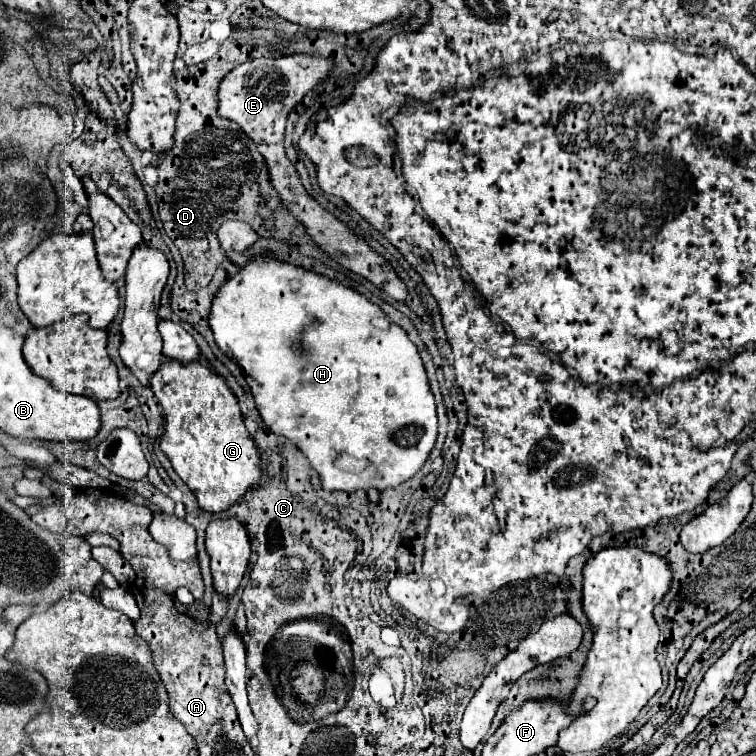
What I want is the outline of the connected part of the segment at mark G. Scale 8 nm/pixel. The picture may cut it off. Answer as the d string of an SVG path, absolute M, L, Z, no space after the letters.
M166 357L160 369L150 379L150 389L158 397L158 403L164 411L164 435L160 441L160 449L170 459L176 475L190 487L196 495L198 505L210 513L220 513L228 509L234 501L240 499L252 485L260 479L260 453L256 449L254 439L248 435L238 399L226 379L212 371L208 365L194 361L190 365L182 365L182 361L174 361Z

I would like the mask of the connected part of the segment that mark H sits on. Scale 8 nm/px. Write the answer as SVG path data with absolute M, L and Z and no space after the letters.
M266 255L266 257L254 259L250 265L240 269L236 277L230 277L220 287L220 291L214 297L208 323L212 327L212 333L214 333L214 339L216 339L218 347L242 367L266 427L272 433L290 439L306 455L310 465L316 469L324 491L330 491L330 493L336 493L336 491L354 493L358 489L362 489L362 491L368 491L368 489L384 491L388 487L398 487L400 483L412 479L422 469L422 465L426 463L426 459L428 459L428 455L430 455L430 451L436 443L436 433L438 431L436 431L434 395L430 391L422 359L416 351L416 345L408 339L406 331L400 329L396 323L392 323L380 307L372 305L366 297L362 297L354 289L348 289L348 287L344 287L336 281L330 281L330 279L322 277L322 275L304 271L300 267L282 263L282 261L272 259L270 255Z

